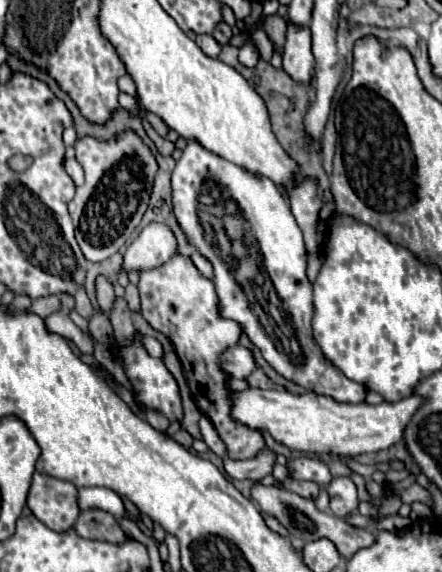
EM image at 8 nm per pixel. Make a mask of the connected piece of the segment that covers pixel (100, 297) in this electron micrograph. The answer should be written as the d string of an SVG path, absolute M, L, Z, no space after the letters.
M98 276L96 278L96 300L98 300L98 306L110 314L110 308L114 304L114 288L110 286L110 282L104 278L104 276Z

